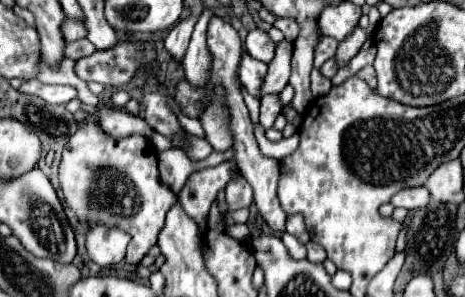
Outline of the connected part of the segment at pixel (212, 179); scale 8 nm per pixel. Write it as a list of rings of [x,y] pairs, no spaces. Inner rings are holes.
[[[225,161],[223,165],[193,171],[185,187],[179,191],[179,203],[185,209],[185,213],[191,219],[195,219],[201,235],[207,233],[209,211],[217,199],[219,189],[223,189],[229,183],[233,169],[235,161]]]

